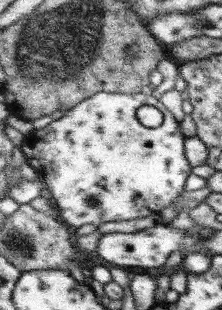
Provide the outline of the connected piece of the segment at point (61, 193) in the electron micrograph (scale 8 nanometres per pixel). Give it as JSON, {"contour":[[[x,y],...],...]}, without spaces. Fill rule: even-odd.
{"contour":[[[149,91],[139,92],[137,94],[127,93],[115,93],[115,92],[98,92],[81,102],[77,106],[71,107],[65,114],[57,120],[49,123],[42,129],[33,130],[29,132],[22,141],[20,149],[24,153],[26,161],[33,165],[33,168],[37,169],[37,172],[41,174],[41,177],[47,182],[47,187],[51,191],[52,203],[55,205],[56,216],[65,224],[71,227],[71,229],[79,228],[79,226],[85,226],[85,224],[96,225],[97,228],[101,228],[105,222],[117,222],[125,220],[133,220],[137,218],[146,218],[147,216],[155,215],[159,217],[159,213],[163,212],[165,208],[169,208],[181,194],[186,190],[186,183],[189,176],[191,176],[191,163],[186,155],[186,136],[179,129],[179,121],[177,117],[166,106],[150,95]],[[141,106],[154,106],[163,114],[163,123],[155,128],[147,128],[139,122],[137,118],[137,110]]]}

